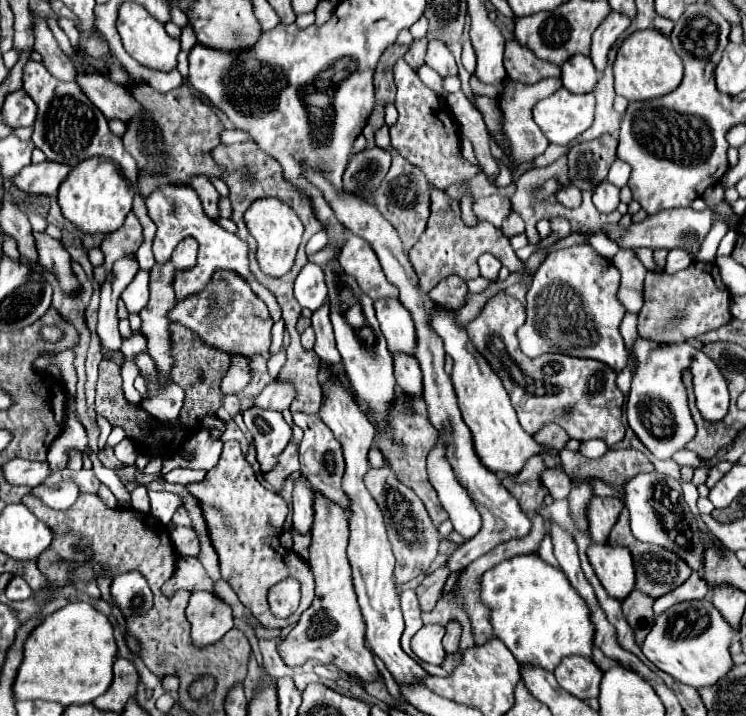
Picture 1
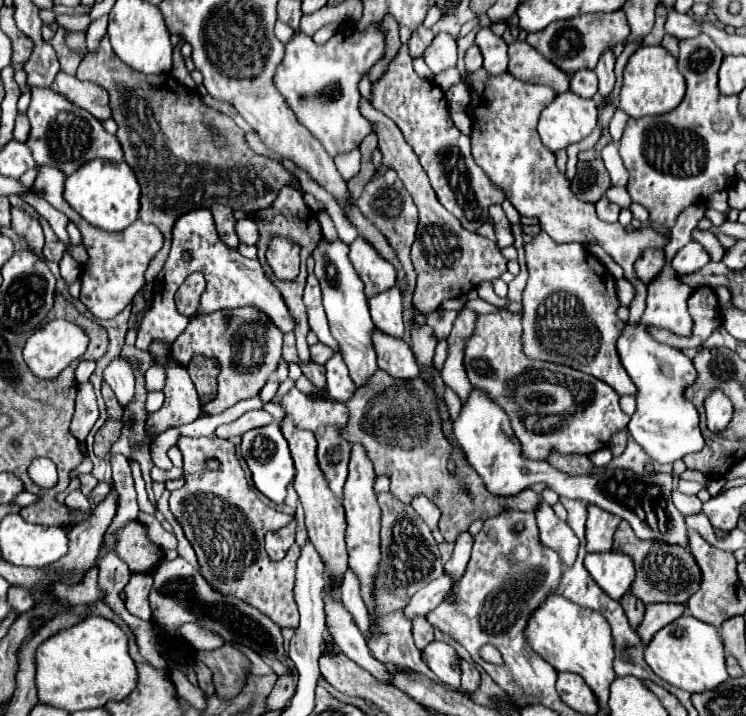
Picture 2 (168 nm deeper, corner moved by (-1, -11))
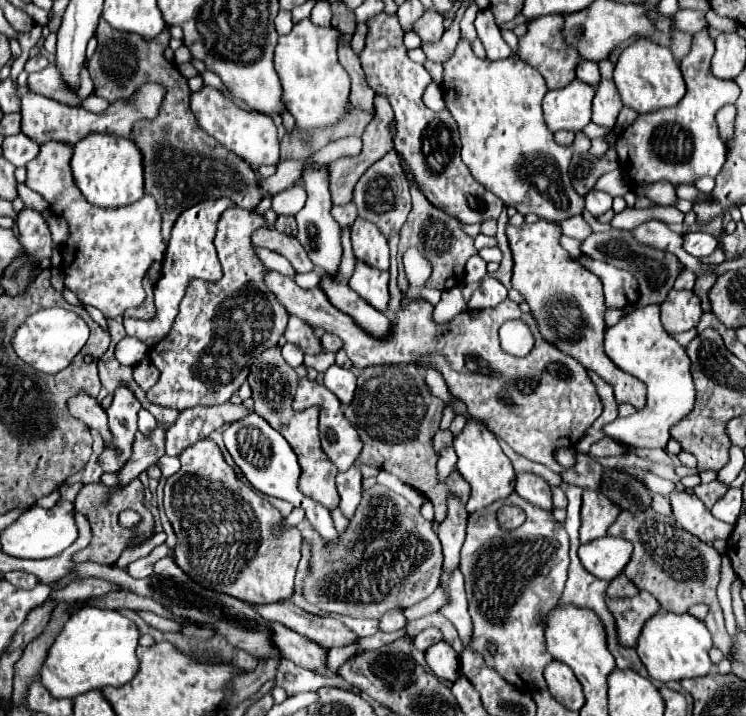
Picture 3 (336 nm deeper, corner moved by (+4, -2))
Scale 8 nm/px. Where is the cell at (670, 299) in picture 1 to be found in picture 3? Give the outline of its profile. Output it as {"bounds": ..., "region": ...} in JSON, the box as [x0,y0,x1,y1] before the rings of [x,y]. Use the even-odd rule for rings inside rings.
{"bounds":[661,290,701,334],"region":[[[671,290],[661,304],[661,322],[669,334],[695,328],[701,314],[701,300],[691,290]]]}

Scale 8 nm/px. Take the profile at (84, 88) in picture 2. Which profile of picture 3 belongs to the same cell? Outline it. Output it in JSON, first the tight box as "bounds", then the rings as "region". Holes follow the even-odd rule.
{"bounds":[27,64,79,104],"region":[[[51,64],[41,70],[41,72],[35,72],[35,74],[29,74],[29,80],[27,80],[27,90],[29,92],[35,92],[35,94],[41,94],[45,98],[51,98],[55,102],[63,102],[63,104],[79,104],[79,98],[75,92],[71,92],[61,74],[57,74],[57,68],[53,68]]]}

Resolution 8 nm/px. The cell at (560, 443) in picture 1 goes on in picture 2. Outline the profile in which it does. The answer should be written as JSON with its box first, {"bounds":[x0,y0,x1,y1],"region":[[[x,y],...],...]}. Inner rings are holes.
{"bounds":[548,451,592,475],"region":[[[550,451],[548,463],[568,475],[588,475],[592,469],[592,463],[586,455],[574,455],[574,453],[562,455],[558,451]]]}

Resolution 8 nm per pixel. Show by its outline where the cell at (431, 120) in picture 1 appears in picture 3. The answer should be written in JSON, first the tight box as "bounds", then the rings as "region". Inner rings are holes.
{"bounds":[359,12,503,224],"region":[[[381,12],[367,20],[367,38],[365,48],[359,54],[369,86],[377,94],[387,94],[395,110],[395,150],[401,154],[405,168],[411,172],[415,186],[423,196],[439,210],[457,218],[461,224],[477,224],[485,220],[497,220],[503,210],[503,200],[493,192],[485,190],[463,164],[459,148],[459,130],[453,116],[447,110],[433,112],[429,110],[421,96],[431,82],[427,70],[421,64],[415,64],[407,56],[403,46],[403,28],[399,26],[397,14]]]}

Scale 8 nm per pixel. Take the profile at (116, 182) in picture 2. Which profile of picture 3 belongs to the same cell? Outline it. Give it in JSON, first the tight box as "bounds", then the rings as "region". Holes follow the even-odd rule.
{"bounds":[71,134,143,208],"region":[[[87,134],[75,144],[71,170],[83,196],[101,208],[119,208],[139,200],[143,192],[143,154],[131,138],[115,134]]]}

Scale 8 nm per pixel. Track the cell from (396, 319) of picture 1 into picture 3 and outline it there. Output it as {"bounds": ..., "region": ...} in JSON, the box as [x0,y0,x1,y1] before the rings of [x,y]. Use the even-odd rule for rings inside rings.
{"bounds":[349,260,389,310],"region":[[[361,260],[355,262],[355,270],[353,276],[349,280],[349,286],[363,298],[367,300],[373,308],[377,310],[385,310],[389,304],[389,272],[377,270]]]}

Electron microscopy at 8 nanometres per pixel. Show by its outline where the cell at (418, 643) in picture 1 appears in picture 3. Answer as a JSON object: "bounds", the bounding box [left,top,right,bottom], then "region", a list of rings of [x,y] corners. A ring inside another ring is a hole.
{"bounds":[425,642,459,682],"region":[[[439,642],[431,646],[425,652],[425,660],[437,678],[443,678],[449,682],[455,682],[459,678],[459,656],[449,644]]]}

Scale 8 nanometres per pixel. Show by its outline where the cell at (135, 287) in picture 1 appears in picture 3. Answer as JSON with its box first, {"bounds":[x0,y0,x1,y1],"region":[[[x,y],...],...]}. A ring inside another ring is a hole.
{"bounds":[115,336,147,366],"region":[[[125,336],[115,348],[115,358],[123,366],[137,366],[145,356],[147,356],[147,346],[131,336]]]}

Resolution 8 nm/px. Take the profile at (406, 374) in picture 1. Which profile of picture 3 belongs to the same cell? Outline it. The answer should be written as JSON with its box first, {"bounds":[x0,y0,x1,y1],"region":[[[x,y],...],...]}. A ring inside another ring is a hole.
{"bounds":[319,274,391,336],"region":[[[323,274],[319,286],[327,294],[329,302],[333,306],[337,306],[339,310],[343,310],[345,314],[349,314],[357,324],[361,324],[363,330],[373,332],[375,336],[389,334],[391,322],[387,320],[387,316],[383,312],[375,310],[373,306],[369,306],[357,292],[349,290],[347,282],[341,282],[337,278],[329,278],[327,274]]]}

